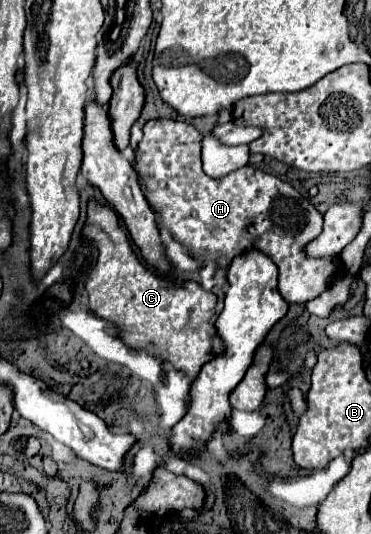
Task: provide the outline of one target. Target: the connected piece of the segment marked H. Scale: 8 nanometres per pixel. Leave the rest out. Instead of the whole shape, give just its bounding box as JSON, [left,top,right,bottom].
[135,119,343,305]

